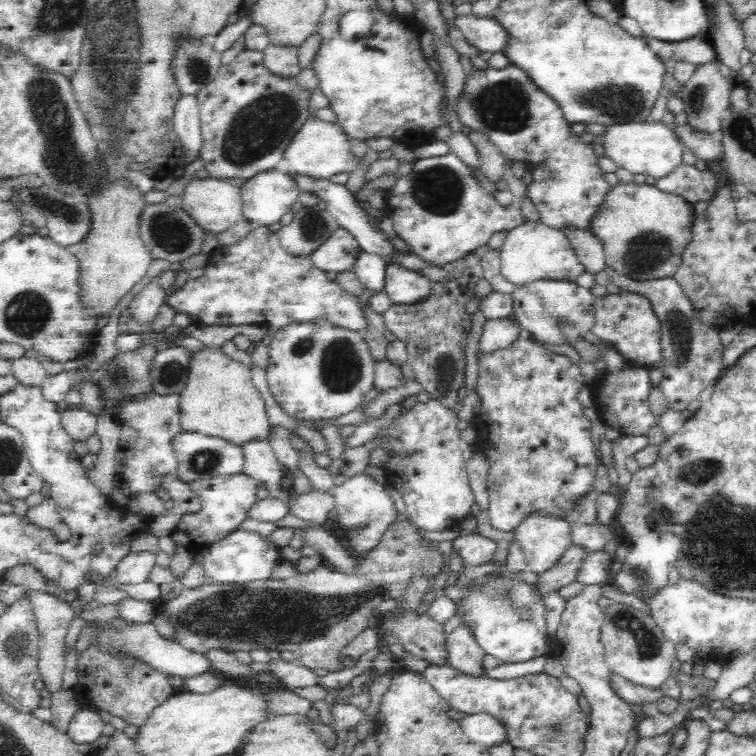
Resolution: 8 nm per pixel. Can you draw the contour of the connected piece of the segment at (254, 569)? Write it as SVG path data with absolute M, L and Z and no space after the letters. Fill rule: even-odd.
M236 530L202 550L200 559L203 570L211 582L242 584L258 579L270 579L274 567L282 560L279 549L268 539L254 532Z

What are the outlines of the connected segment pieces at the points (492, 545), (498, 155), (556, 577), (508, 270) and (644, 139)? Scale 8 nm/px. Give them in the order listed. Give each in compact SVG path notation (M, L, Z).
M479 533L461 535L451 543L452 553L457 554L466 567L485 564L496 552L496 542Z
M469 130L467 131L467 135L476 147L476 150L478 150L481 160L481 170L487 176L488 180L493 183L503 180L505 162L508 159L501 153L501 150L490 142L486 133Z
M570 545L570 548L567 548L566 552L563 552L563 555L559 558L557 565L538 577L538 583L535 584L537 594L544 597L548 592L559 590L559 588L576 581L583 558L588 555L589 550L585 550L585 546Z
M526 220L509 230L504 244L499 248L501 273L514 286L524 286L538 279L566 279L574 281L585 272L568 237L561 230L552 229L542 221Z
M659 122L614 123L608 126L604 138L605 156L632 174L644 174L656 180L670 174L683 163L687 146L678 138L669 124Z

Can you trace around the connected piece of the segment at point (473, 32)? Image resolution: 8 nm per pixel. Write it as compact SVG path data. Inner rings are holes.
M456 16L453 24L466 36L466 41L480 52L502 53L510 42L510 35L495 18Z

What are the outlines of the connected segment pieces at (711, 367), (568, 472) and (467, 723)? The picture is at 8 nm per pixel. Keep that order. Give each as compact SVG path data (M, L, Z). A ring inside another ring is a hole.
M621 275L614 282L621 290L640 293L650 301L661 330L663 359L660 368L662 381L659 388L668 402L669 410L686 411L691 402L698 400L700 392L716 384L724 373L722 354L725 348L716 336L720 330L698 321L690 298L686 297L673 276L637 281Z
M522 335L520 340L510 344L503 351L495 354L478 350L478 386L475 392L482 403L479 415L474 417L472 425L477 432L476 447L490 462L487 480L488 512L490 523L497 531L516 534L516 528L526 520L527 515L543 514L551 518L564 520L570 509L575 507L576 501L594 489L594 479L599 468L600 460L596 456L594 442L591 438L591 422L584 415L584 407L578 401L579 391L588 384L584 381L578 365L572 363L568 356L556 354L546 349L542 344Z
M486 712L464 715L459 723L470 742L491 747L508 741L507 730L503 728L503 724Z

